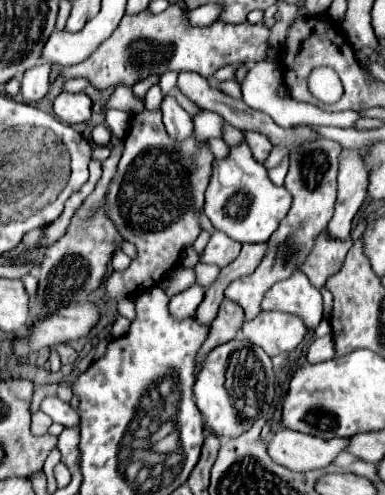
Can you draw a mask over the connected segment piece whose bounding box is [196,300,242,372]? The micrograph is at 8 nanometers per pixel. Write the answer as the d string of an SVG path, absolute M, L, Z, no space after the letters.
M222 300L220 310L218 310L218 316L210 324L208 338L204 340L204 344L198 350L198 356L196 356L196 372L200 370L200 364L208 356L208 352L214 350L220 344L232 340L240 328L242 328L242 308L238 308L238 304L234 304L232 300Z

